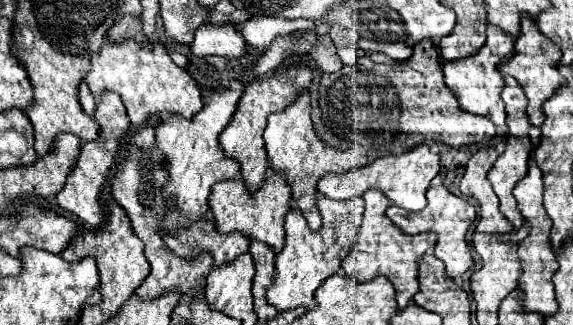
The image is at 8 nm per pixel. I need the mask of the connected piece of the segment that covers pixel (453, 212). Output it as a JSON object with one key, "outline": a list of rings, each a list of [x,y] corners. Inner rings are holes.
{"outline":[[[443,185],[439,187],[431,187],[427,191],[427,207],[413,213],[413,211],[405,211],[401,207],[389,207],[387,209],[387,217],[405,233],[409,235],[417,235],[417,233],[425,233],[425,231],[433,231],[437,233],[437,245],[435,245],[435,255],[445,263],[447,267],[447,275],[449,277],[461,277],[471,265],[473,265],[473,259],[471,259],[471,251],[469,251],[469,245],[467,245],[467,231],[469,227],[475,223],[475,217],[477,217],[477,211],[475,207],[463,199],[463,197],[457,197],[453,195],[451,191],[447,191]]]}

